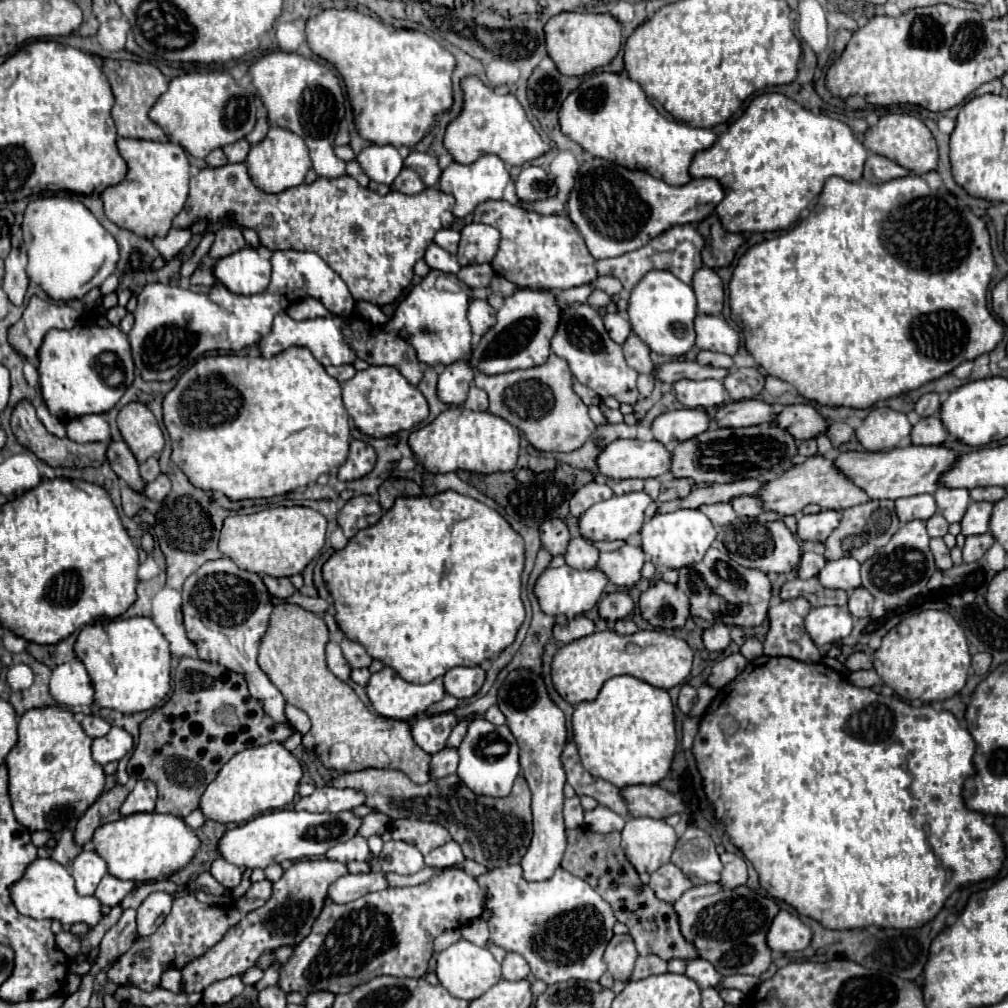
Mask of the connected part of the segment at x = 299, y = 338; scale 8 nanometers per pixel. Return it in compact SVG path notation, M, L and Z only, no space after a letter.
M278 313L272 321L272 329L268 335L264 335L258 343L262 357L274 357L276 353L292 347L292 345L300 345L312 351L312 355L324 365L344 365L344 363L354 363L356 353L342 341L342 325L346 321L342 317L318 317L318 319L304 319L304 321L294 321L290 315L286 313Z

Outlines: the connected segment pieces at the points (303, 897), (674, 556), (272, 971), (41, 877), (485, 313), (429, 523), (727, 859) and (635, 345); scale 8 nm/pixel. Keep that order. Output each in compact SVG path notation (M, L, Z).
M326 857L302 859L292 863L292 867L284 871L282 879L274 883L274 893L264 907L248 913L236 927L228 929L228 933L218 945L214 945L206 955L190 961L182 969L182 991L200 993L214 981L232 975L242 975L248 967L258 963L258 957L264 951L274 951L280 945L290 945L290 947L298 945L298 941L302 941L310 933L310 925L314 923L314 917L318 917L318 913L326 905L328 887L336 879L348 873L344 863L338 865L336 863L338 861L330 861Z
M678 509L666 515L654 515L650 521L644 523L640 535L642 549L656 569L680 569L702 561L704 553L716 539L716 529L700 509Z
M276 961L270 969L264 971L264 977L254 985L254 989L256 989L256 991L262 991L262 989L266 989L266 987L270 987L270 985L276 985L276 983L278 983L278 969L280 969L280 965L278 965L278 961Z
M38 857L26 867L22 879L12 883L10 899L22 915L28 915L34 919L56 919L62 925L88 923L88 927L94 927L104 917L100 911L98 899L78 895L74 889L74 879L68 873L68 869L50 857L46 857L46 859Z
M470 299L468 305L468 321L472 325L472 333L482 337L482 333L486 333L486 329L490 329L494 325L494 317L496 317L496 309L488 305L488 301L484 299Z
M444 491L432 497L424 497L424 495L422 497L398 497L392 509L388 509L376 525L372 525L370 529L358 531L344 549L334 551L330 555L330 559L322 567L322 577L334 601L336 623L350 641L358 641L360 645L364 645L372 659L378 659L386 667L392 667L404 681L430 683L432 679L442 677L452 667L480 665L482 661L490 659L492 655L498 655L502 649L512 645L520 625L524 623L524 605L520 599L522 569L524 569L524 541L510 527L510 523L498 511L486 507L484 503L472 497L460 495L456 491Z
M722 853L720 861L724 865L722 875L720 875L720 885L722 889L734 889L746 883L748 871L746 871L746 861L740 855L734 853Z
M630 333L630 337L626 339L626 343L622 345L624 349L624 357L626 357L626 363L636 369L638 373L652 373L654 369L654 363L650 359L650 349L648 345L634 333Z

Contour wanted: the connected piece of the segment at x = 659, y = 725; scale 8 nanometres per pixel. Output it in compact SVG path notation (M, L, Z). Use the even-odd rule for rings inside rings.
M620 675L608 679L598 697L592 701L582 701L574 707L572 715L572 741L578 747L584 769L592 777L610 781L616 787L626 785L656 785L662 781L670 769L674 749L676 749L676 729L674 729L674 707L668 691L648 685L630 675Z

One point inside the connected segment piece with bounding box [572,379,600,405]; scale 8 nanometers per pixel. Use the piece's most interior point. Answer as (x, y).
(587, 395)

